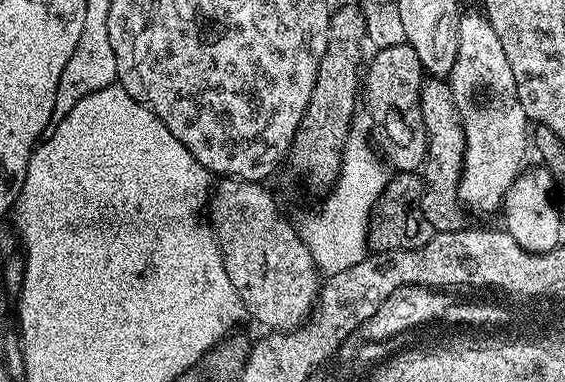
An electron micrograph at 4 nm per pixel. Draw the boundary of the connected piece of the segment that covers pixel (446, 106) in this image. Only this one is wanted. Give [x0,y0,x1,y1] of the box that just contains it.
[421,78,465,233]

